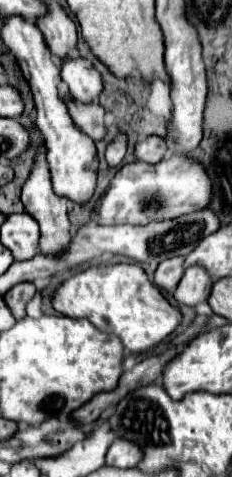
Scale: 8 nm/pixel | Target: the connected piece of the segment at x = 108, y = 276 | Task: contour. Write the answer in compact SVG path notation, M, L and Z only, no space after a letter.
M119 263L89 267L71 275L55 293L53 307L65 317L89 319L99 331L115 333L127 351L143 353L171 335L183 321L179 307L171 305L161 289L149 281L139 265Z

